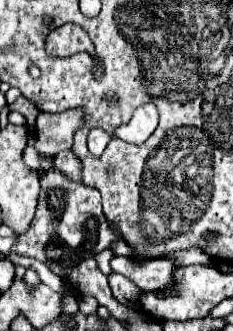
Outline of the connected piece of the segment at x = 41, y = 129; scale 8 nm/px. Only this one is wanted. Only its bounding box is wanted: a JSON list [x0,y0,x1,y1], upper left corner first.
[35,109,83,157]

